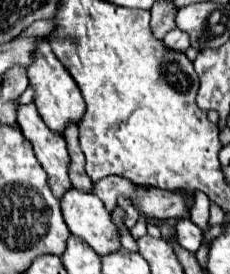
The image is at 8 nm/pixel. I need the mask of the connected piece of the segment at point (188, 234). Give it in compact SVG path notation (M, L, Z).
M180 219L176 223L176 235L178 235L178 243L188 249L190 253L196 253L200 243L202 243L202 237L204 233L200 231L200 227L196 223L192 223L190 219Z

